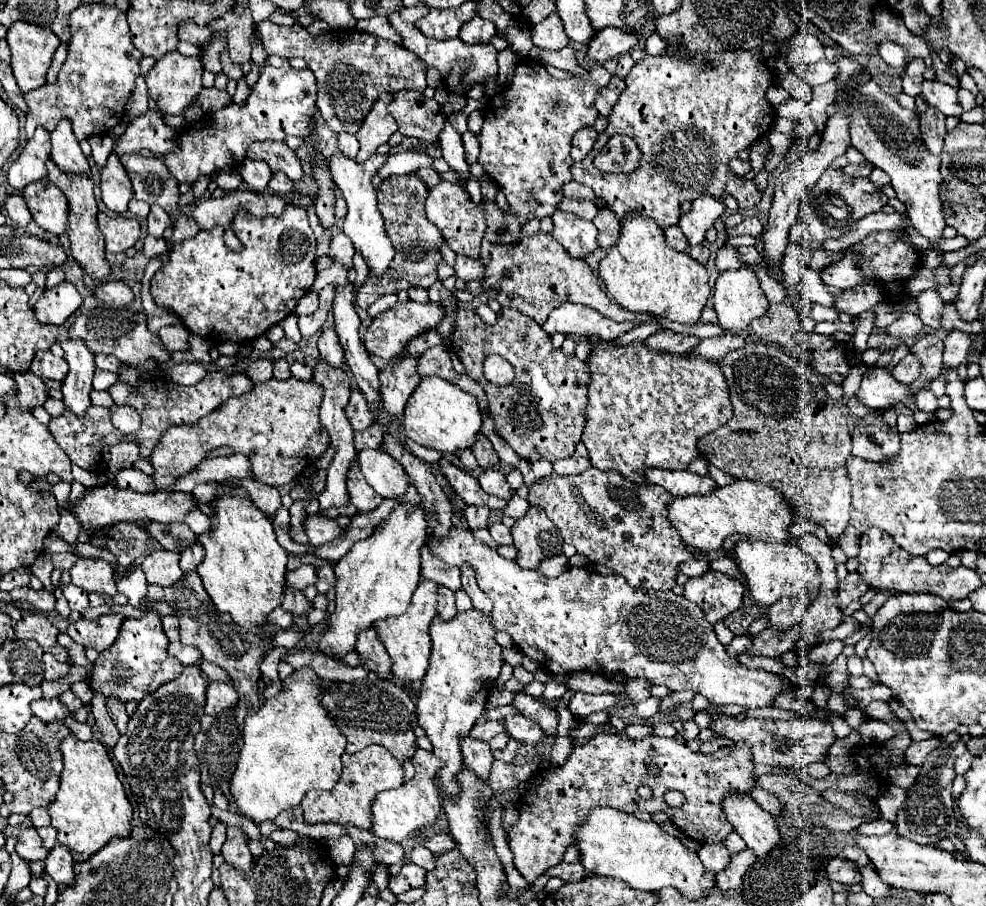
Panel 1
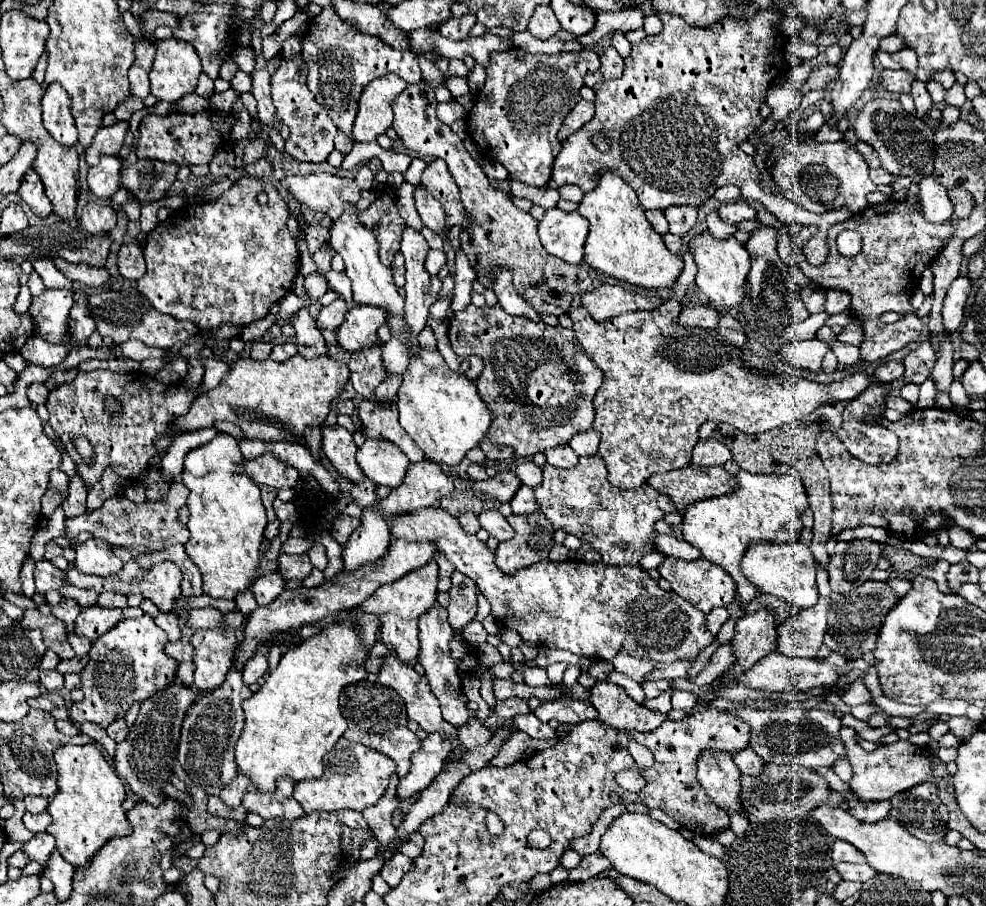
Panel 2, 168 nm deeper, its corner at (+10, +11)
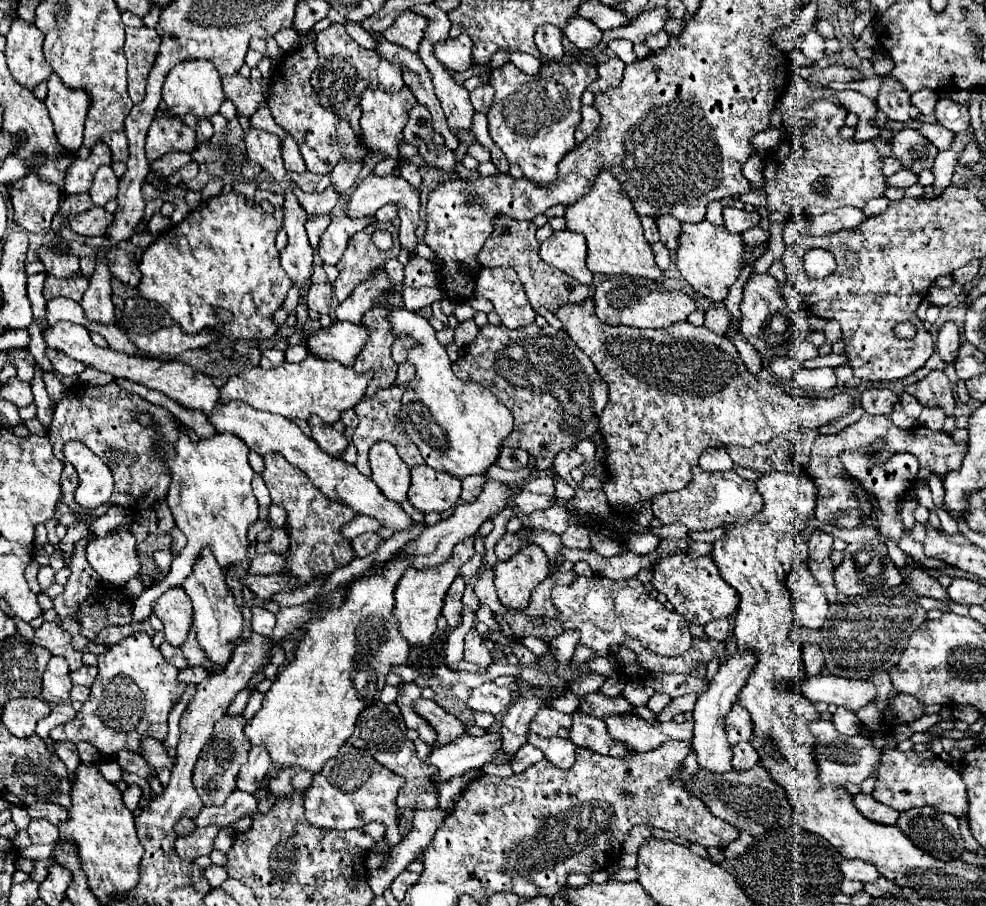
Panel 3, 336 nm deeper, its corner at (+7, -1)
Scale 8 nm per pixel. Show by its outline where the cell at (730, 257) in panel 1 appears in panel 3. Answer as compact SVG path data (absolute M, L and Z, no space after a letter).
M714 202L714 204L708 204L708 212L706 212L706 220L714 226L722 226L722 204L720 202Z

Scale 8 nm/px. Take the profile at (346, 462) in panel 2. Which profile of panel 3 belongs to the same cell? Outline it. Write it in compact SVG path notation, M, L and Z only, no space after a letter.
M312 416L308 420L310 428L312 428L312 438L316 440L316 444L330 456L340 458L340 454L348 448L348 440L342 432L336 432L332 426L324 424L318 416Z

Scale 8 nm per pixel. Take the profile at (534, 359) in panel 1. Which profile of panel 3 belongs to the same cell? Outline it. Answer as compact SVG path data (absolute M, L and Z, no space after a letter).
M484 324L478 330L478 336L472 346L464 346L460 358L452 364L454 374L464 382L476 382L488 388L504 406L510 408L514 416L514 430L504 440L506 448L526 450L536 458L538 470L550 470L558 452L566 448L576 448L584 438L590 438L598 430L600 412L608 404L608 386L594 368L592 360L574 344L574 340L564 332L552 326L524 326L520 330L510 330L506 326Z

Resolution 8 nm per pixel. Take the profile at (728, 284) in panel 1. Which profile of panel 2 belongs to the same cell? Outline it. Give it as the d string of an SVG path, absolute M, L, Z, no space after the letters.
M703 230L701 234L695 234L687 246L693 254L695 264L697 264L695 284L709 298L711 306L717 308L717 310L737 306L747 296L745 294L745 280L747 280L747 272L751 268L749 252L745 250L745 246L739 244L735 240L735 236L717 240L717 238L713 238L713 234L709 230Z

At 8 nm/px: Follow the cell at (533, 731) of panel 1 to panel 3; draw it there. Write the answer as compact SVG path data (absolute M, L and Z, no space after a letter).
M534 732L528 734L528 742L542 750L544 756L556 764L558 768L570 768L574 764L574 758L576 758L576 744L572 744L572 740L566 740L566 738L542 738L542 736L536 736Z

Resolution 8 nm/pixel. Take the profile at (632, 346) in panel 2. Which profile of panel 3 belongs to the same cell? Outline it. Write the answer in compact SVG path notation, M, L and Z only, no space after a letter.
M590 298L580 304L566 304L556 312L556 316L564 324L568 336L586 356L590 356L590 360L594 360L596 370L610 390L610 402L600 416L598 430L606 442L606 470L610 474L604 492L612 508L618 512L630 512L632 506L652 500L660 492L684 488L692 478L692 468L698 466L698 458L706 448L730 444L750 448L754 444L766 444L776 434L786 436L793 432L793 436L798 436L804 428L816 432L820 426L850 414L854 408L854 398L850 394L794 398L782 388L752 376L736 346L726 336L718 336L702 326L692 326L688 322L652 330L608 326L594 314L594 302Z

